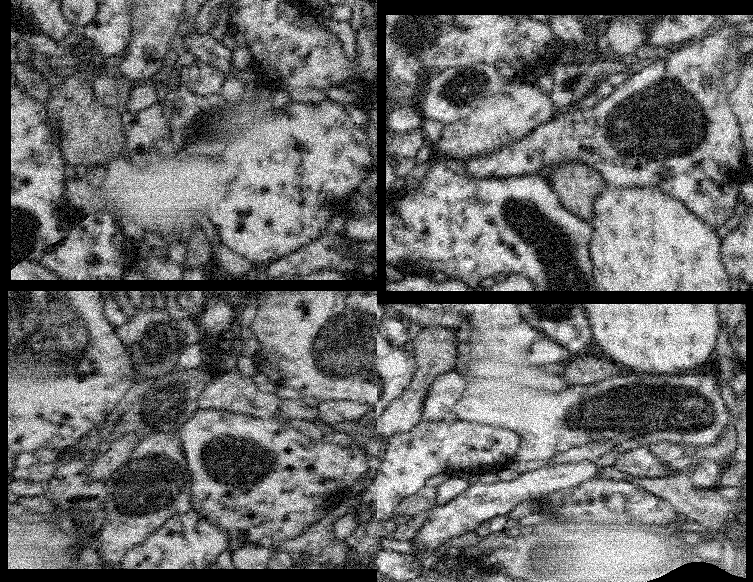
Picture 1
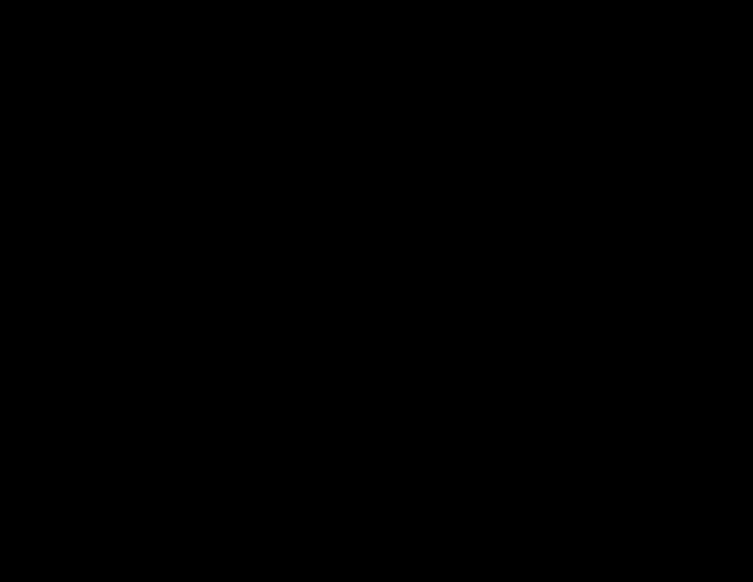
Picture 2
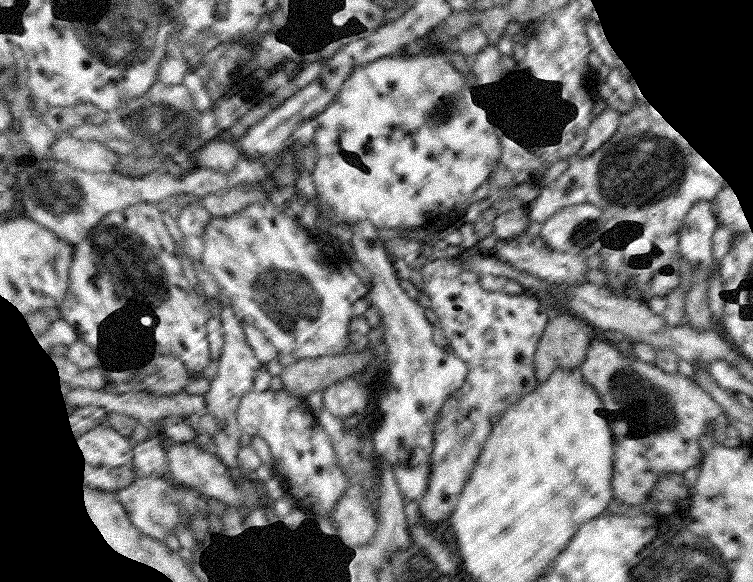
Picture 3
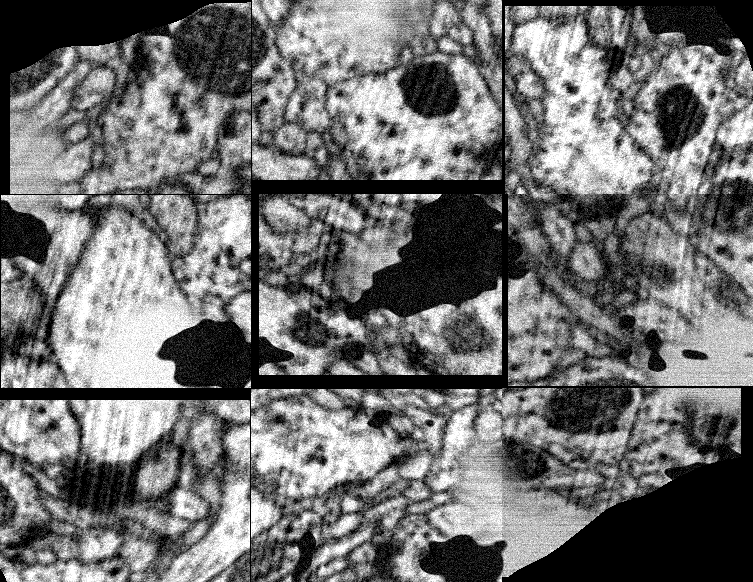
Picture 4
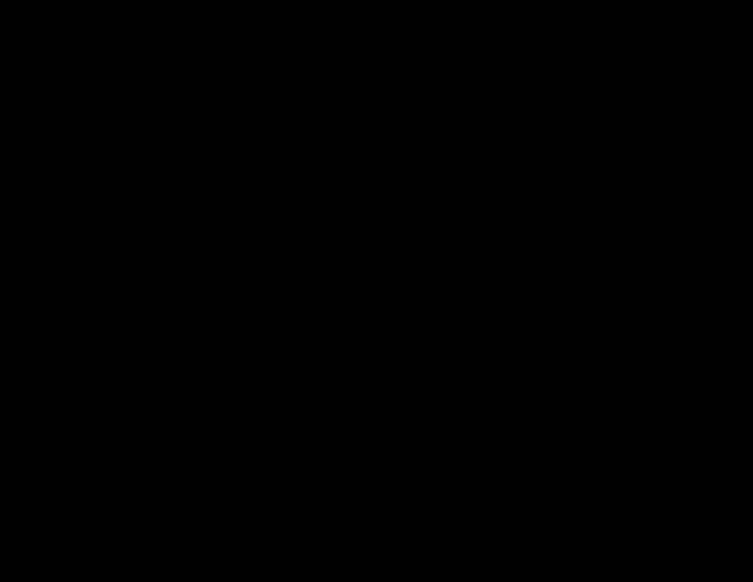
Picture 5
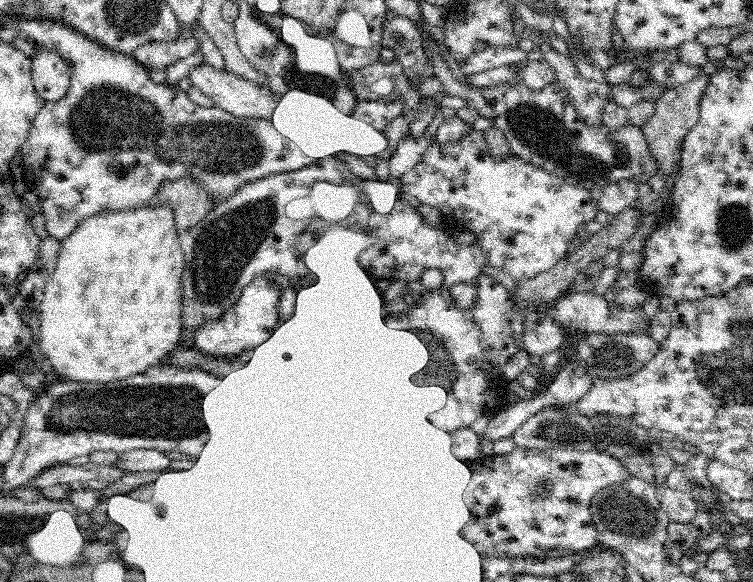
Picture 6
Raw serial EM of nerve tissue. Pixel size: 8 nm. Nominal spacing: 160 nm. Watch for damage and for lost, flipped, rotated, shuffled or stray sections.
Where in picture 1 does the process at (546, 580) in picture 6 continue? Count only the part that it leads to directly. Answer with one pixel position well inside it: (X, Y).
(252, 561)

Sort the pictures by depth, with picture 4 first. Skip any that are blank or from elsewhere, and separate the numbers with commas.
4, 3, 1, 6

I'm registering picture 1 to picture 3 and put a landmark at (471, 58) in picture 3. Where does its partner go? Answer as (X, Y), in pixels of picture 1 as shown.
(215, 98)

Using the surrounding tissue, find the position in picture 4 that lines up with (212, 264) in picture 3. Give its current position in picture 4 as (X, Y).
(536, 361)

